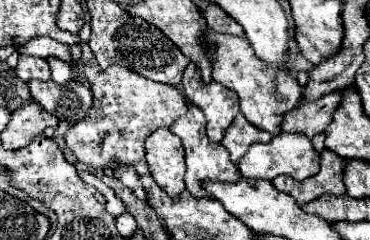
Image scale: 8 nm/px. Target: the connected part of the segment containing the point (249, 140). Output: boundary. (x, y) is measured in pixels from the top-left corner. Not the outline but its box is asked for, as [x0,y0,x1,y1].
[221,113,271,163]

